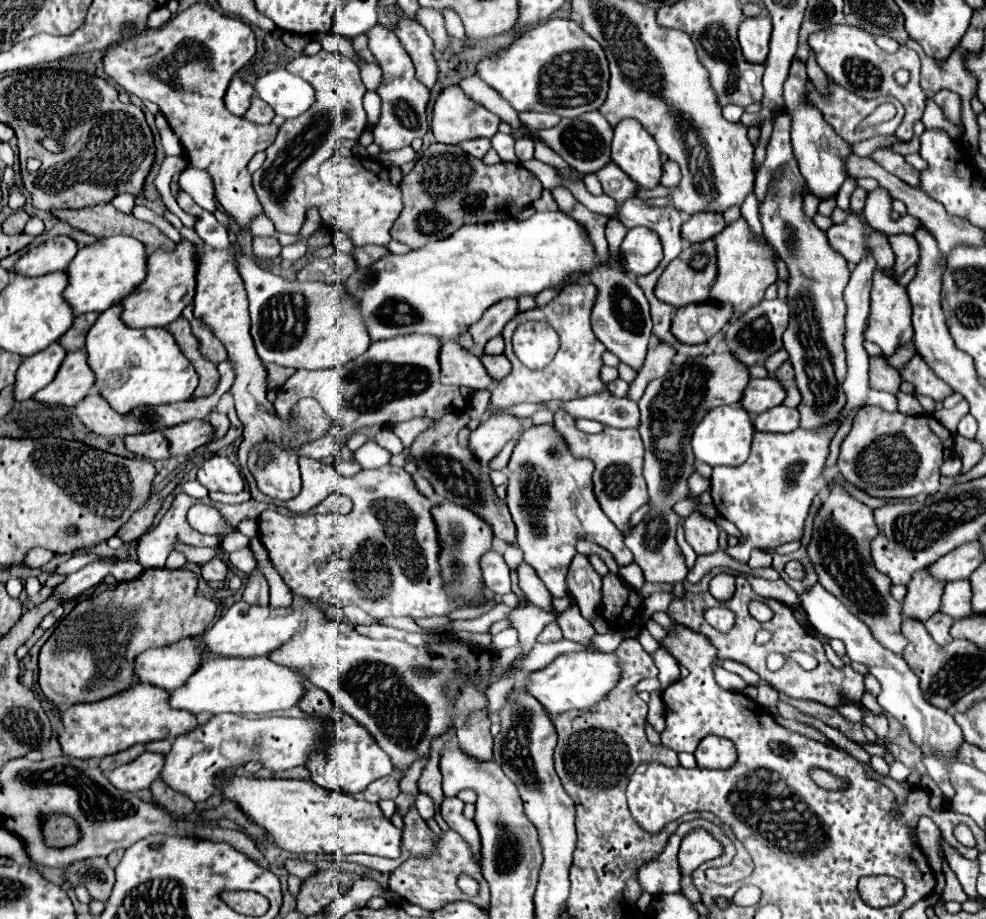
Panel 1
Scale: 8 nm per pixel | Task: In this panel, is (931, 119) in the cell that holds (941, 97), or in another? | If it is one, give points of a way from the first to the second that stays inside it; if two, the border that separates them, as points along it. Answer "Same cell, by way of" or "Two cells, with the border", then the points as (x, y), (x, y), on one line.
Two cells, with the border (933, 99), (936, 105), (944, 112), (946, 119), (962, 129)

